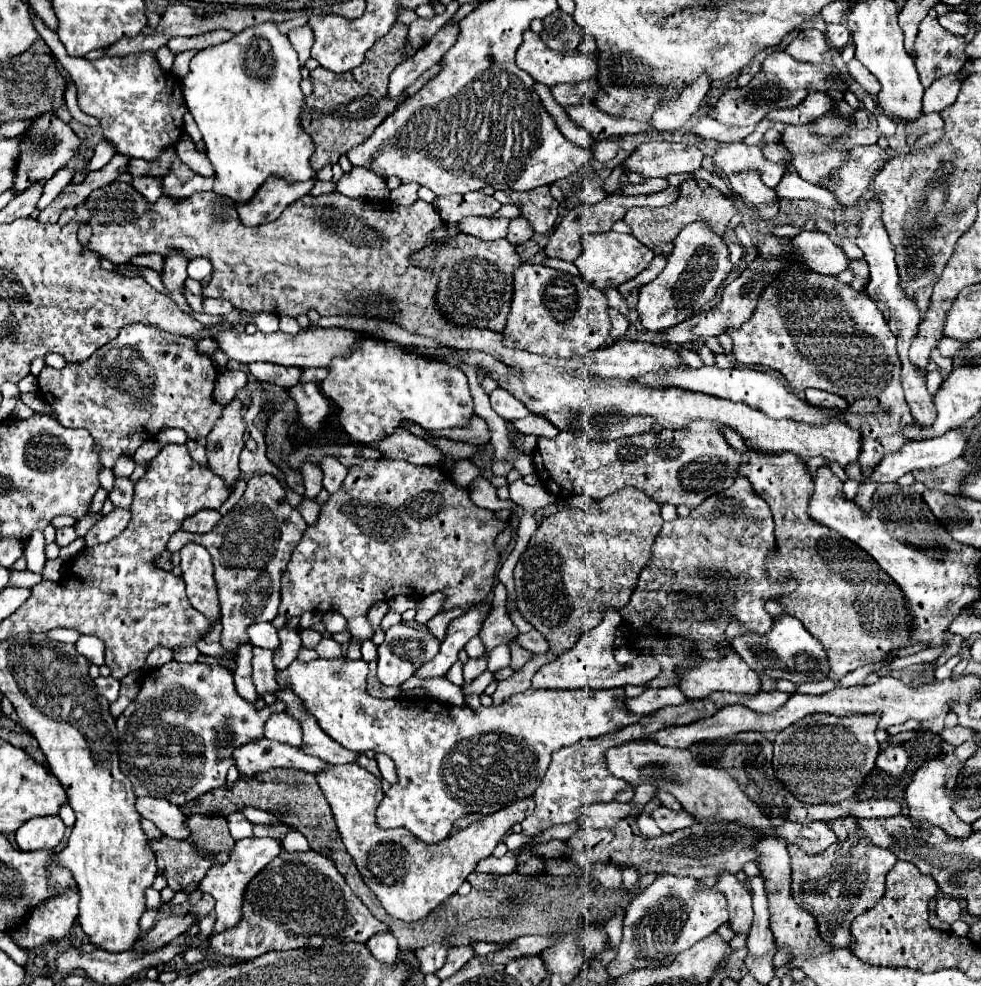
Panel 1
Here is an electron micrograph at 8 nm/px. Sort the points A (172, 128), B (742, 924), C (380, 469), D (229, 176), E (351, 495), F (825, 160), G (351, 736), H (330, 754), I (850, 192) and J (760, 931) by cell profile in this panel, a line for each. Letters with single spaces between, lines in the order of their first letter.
A
B
C E
D
F
G
H
I
J

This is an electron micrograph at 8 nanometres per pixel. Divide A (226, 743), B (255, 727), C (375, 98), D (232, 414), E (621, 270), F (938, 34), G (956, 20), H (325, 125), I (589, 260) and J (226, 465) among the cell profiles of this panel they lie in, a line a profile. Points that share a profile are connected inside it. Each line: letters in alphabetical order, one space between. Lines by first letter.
A B
C H
D J
E I
F
G

